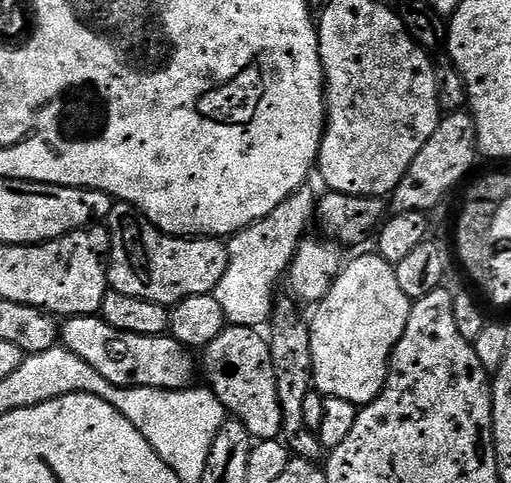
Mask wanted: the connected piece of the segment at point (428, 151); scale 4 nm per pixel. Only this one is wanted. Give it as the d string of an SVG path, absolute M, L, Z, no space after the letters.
M466 110L445 113L439 119L436 134L432 134L432 138L424 142L424 150L416 154L412 166L408 166L404 178L389 197L389 207L394 212L429 213L430 208L436 207L469 174L474 159L479 159L479 156L474 117Z

